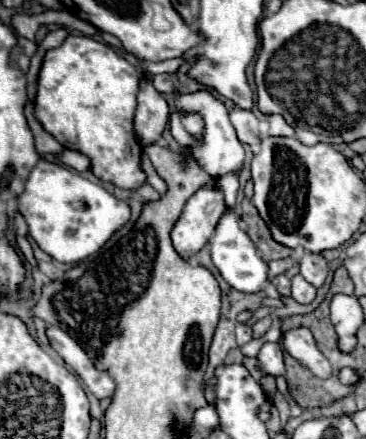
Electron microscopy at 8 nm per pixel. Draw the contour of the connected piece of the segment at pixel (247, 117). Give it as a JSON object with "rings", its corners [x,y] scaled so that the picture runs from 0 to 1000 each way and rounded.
{"rings":[[[637,244],[626,267],[631,267],[631,280],[648,298],[653,321],[697,335],[708,326],[708,276],[702,276],[702,267],[686,253],[664,253],[658,244]]]}

